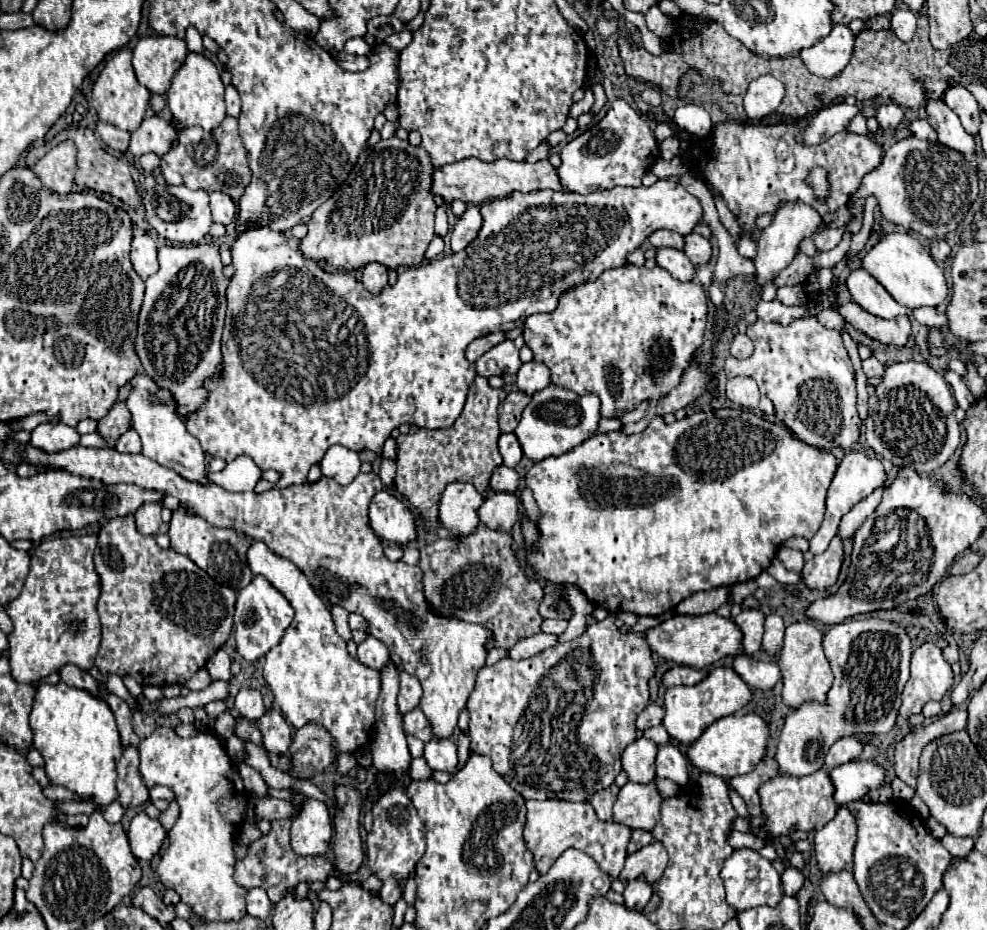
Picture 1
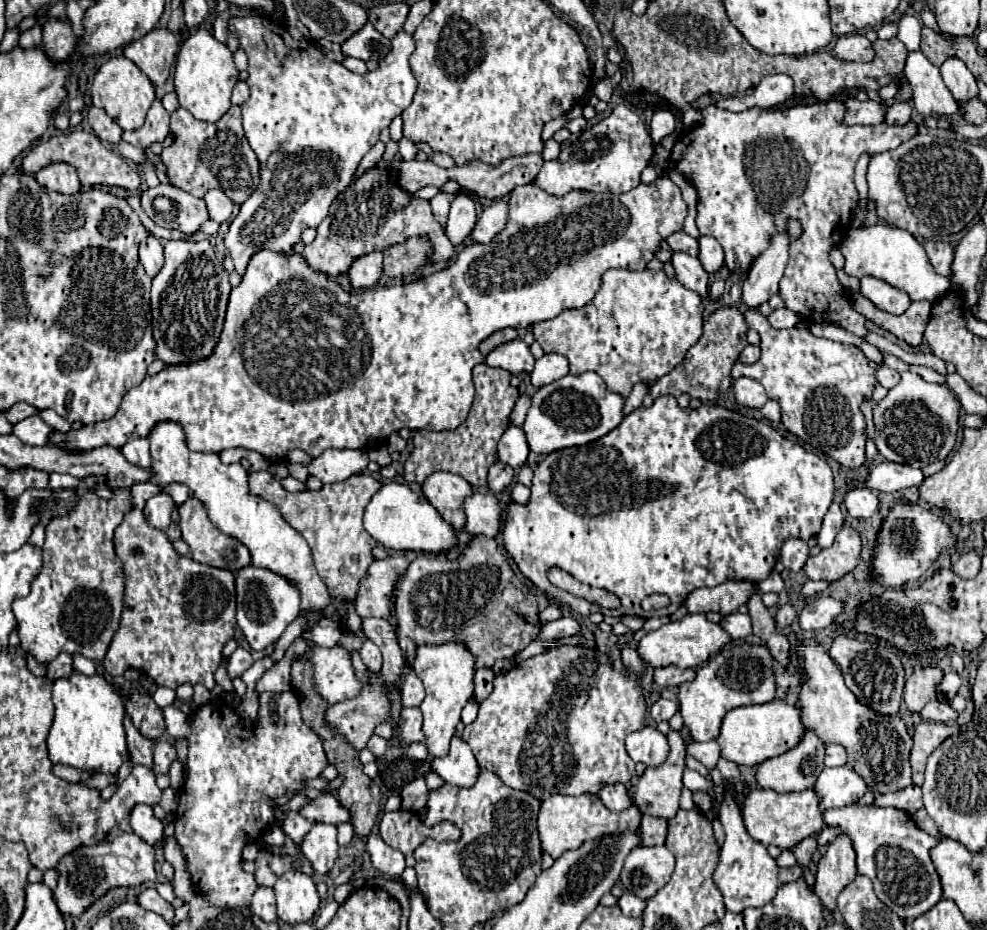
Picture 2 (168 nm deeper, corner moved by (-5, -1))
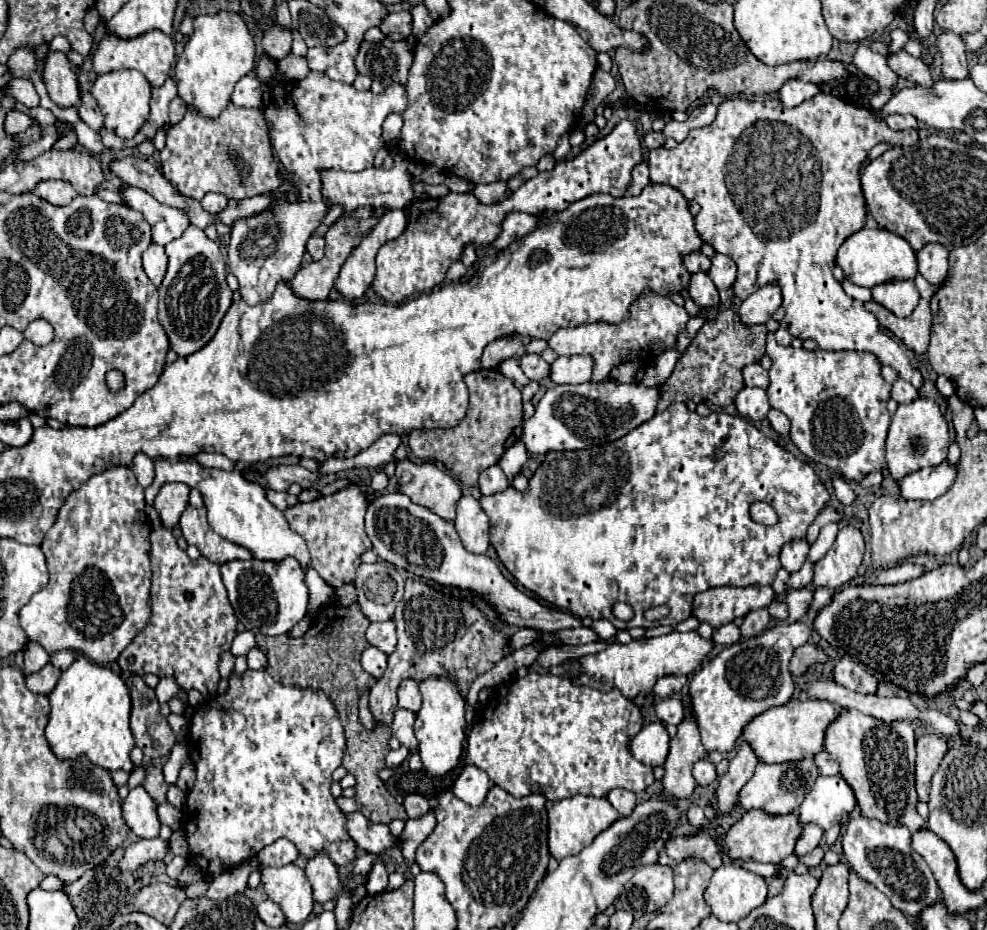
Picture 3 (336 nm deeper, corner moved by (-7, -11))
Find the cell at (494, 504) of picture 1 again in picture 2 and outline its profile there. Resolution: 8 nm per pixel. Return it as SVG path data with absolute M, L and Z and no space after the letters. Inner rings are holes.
M473 492L463 500L465 532L469 536L493 538L501 526L501 504L493 494Z

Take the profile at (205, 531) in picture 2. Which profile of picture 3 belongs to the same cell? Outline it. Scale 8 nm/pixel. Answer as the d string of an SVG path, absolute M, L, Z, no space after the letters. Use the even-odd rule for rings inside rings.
M187 506L187 510L183 512L181 530L183 530L183 538L187 540L187 544L197 546L201 556L205 556L209 562L215 562L215 564L253 558L247 548L241 548L241 546L217 536L209 528L205 514L207 514L205 508L191 508L191 506Z

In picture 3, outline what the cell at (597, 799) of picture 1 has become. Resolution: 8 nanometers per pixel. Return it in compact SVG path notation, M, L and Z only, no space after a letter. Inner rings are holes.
M615 788L609 792L607 800L611 802L611 806L621 814L621 816L631 816L633 808L637 806L637 796L629 790L623 790L623 788Z

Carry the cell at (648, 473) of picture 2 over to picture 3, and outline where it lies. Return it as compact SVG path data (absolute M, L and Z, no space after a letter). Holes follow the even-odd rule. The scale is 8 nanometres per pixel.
M673 402L665 412L655 414L651 420L643 422L641 426L637 426L635 430L631 430L629 434L625 434L623 438L619 438L615 442L595 446L595 448L575 450L575 452L545 454L545 460L541 462L537 472L529 480L529 488L523 494L517 492L515 488L507 488L505 492L499 492L493 496L483 496L479 502L491 522L491 544L495 546L499 560L505 564L505 568L515 576L515 580L519 584L523 584L527 590L541 596L547 604L551 604L559 610L567 610L581 620L583 618L593 618L593 620L605 618L615 628L629 630L635 626L651 628L651 626L659 626L659 624L677 624L681 620L687 620L691 616L693 596L699 592L705 592L709 588L715 588L715 586L769 586L775 580L777 570L781 568L777 564L777 558L779 558L779 550L783 548L783 544L801 540L807 534L809 524L829 504L829 498L831 498L829 490L825 488L821 478L815 474L815 470L807 462L799 460L795 454L791 454L789 450L775 444L771 438L767 438L763 432L759 432L753 424L749 424L745 418L731 416L731 414L717 414L717 412L709 414L707 418L701 418L697 412L689 412L685 404ZM755 500L771 504L775 508L775 512L779 514L779 524L763 526L763 524L753 522L753 518L749 516L749 506ZM615 602L627 602L629 606L633 606L635 616L629 622L617 620L611 614L611 606ZM661 604L669 606L669 610L671 610L669 616L659 622L647 622L643 612L653 606L661 606Z

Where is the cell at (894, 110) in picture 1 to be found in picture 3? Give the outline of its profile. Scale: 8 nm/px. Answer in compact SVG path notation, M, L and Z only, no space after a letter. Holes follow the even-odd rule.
M889 116L887 126L891 130L907 130L907 128L917 128L917 120L913 116Z

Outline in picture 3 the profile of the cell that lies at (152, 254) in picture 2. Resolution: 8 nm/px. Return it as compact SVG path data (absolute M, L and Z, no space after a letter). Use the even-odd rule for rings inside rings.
M151 244L143 252L143 268L145 268L149 280L159 288L161 286L161 280L165 276L165 270L167 270L167 256L165 256L163 246Z

